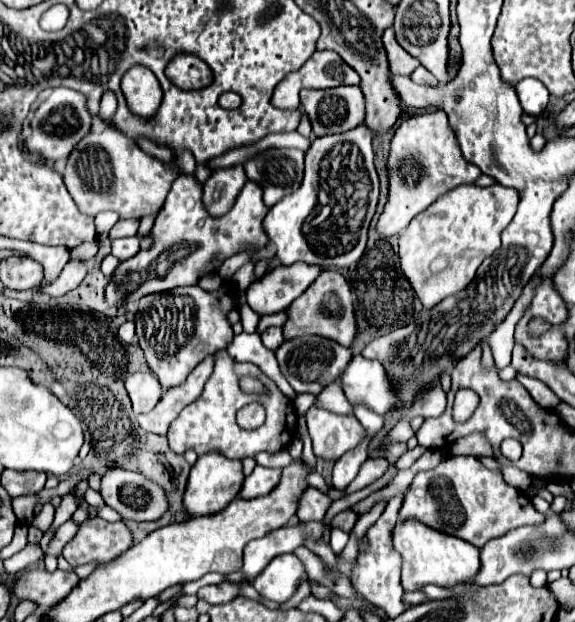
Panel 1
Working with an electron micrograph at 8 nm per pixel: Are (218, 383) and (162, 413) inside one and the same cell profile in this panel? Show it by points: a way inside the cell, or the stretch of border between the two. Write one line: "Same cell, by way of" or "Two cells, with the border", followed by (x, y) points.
Two cells, with the border (166, 435), (171, 424), (177, 419), (177, 416), (203, 393), (205, 384), (214, 370), (214, 355)

